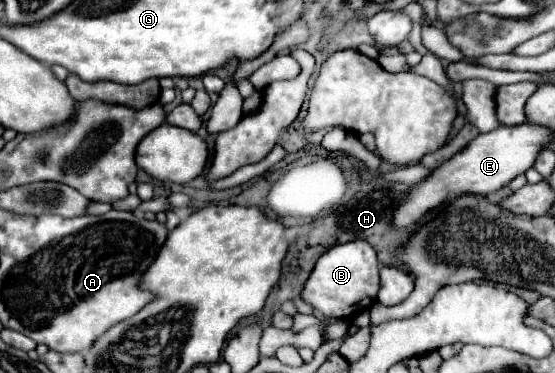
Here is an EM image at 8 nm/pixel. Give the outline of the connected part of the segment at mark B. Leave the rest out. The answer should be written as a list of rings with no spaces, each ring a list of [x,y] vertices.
[[[349,242],[327,250],[315,264],[305,288],[303,300],[327,318],[345,318],[369,310],[379,294],[379,260],[367,242]]]

